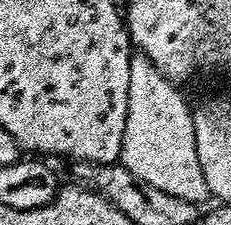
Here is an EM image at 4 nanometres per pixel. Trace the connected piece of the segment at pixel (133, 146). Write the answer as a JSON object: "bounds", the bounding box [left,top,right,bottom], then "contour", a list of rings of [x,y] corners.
{"bounds":[121,56,208,204],"contour":[[[141,56],[131,57],[128,72],[128,116],[124,128],[121,165],[132,172],[144,184],[202,204],[208,198],[204,172],[200,172],[200,160],[196,152],[196,132],[191,103],[182,99],[177,85],[165,78],[153,64]]]}

